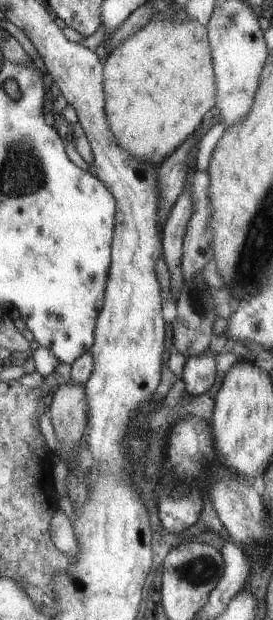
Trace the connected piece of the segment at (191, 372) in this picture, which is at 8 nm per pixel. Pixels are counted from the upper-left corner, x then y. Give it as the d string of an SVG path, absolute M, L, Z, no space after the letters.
M199 354L185 359L181 380L184 390L191 395L206 392L215 381L217 355Z

